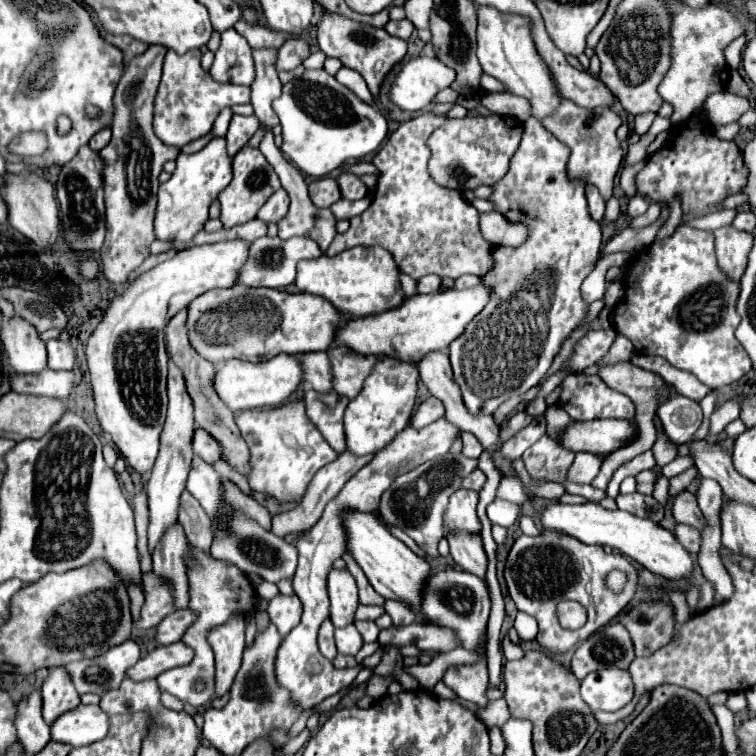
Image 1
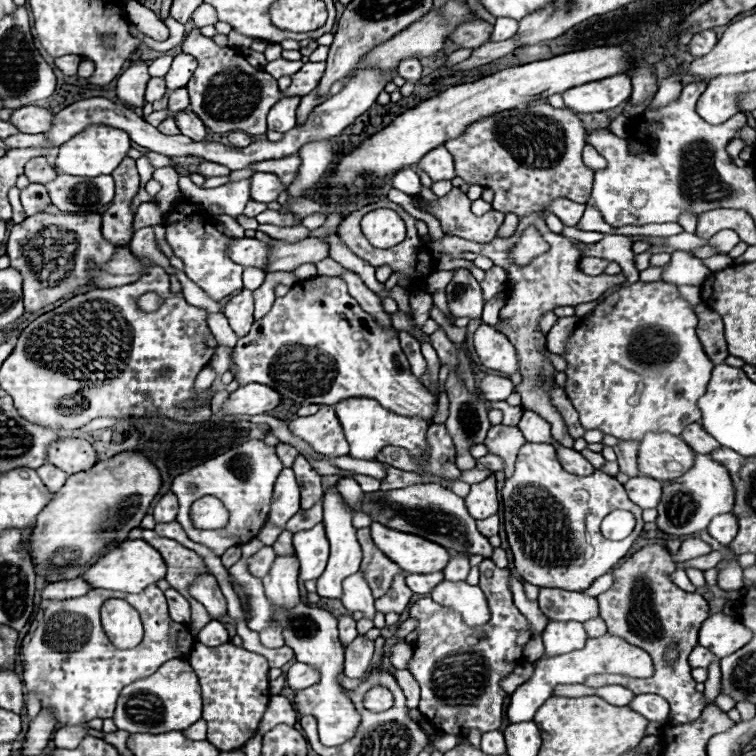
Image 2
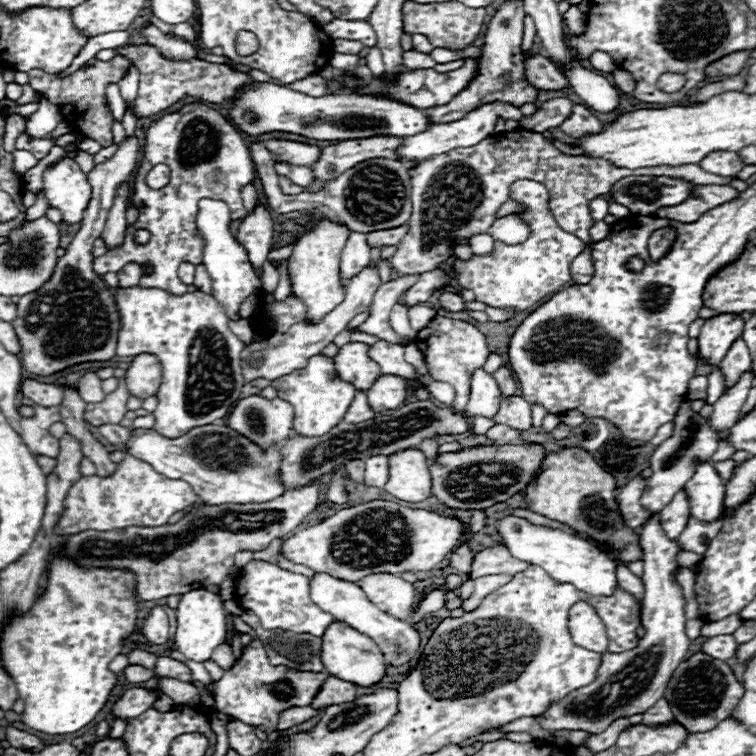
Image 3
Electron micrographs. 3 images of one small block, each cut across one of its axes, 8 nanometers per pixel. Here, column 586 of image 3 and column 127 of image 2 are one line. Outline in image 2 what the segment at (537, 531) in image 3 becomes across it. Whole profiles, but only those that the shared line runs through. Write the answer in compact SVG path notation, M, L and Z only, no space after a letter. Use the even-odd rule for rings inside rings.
M126 540L122 542L116 550L104 554L98 558L82 578L92 586L92 588L106 588L106 590L116 590L116 592L126 592L126 594L138 594L150 584L158 584L166 576L166 564L164 558L156 548L146 544L144 540Z

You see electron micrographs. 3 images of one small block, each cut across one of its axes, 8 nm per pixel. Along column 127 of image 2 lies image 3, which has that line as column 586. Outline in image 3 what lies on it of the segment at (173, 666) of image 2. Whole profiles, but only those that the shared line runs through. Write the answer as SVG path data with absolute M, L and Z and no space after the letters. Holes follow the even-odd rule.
M654 514L640 530L640 546L644 548L644 606L642 606L642 626L646 634L640 638L638 646L632 652L610 654L604 652L602 664L598 668L598 678L590 684L572 692L544 716L538 716L538 722L544 730L586 730L590 734L604 732L616 718L642 714L652 708L658 698L664 694L674 670L680 662L686 660L690 640L686 636L686 614L684 614L684 594L680 584L674 578L678 552L682 546L678 540L670 540L662 528L660 514Z

